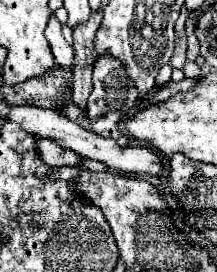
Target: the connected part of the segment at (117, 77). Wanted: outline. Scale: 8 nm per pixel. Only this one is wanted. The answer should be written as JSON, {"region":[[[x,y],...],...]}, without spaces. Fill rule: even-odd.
{"region":[[[104,55],[104,59],[96,59],[94,63],[94,89],[88,97],[88,121],[90,121],[90,129],[96,131],[102,137],[112,137],[118,141],[120,147],[128,145],[128,137],[122,133],[122,121],[124,117],[132,111],[132,107],[136,105],[136,101],[140,99],[140,91],[136,91],[136,87],[132,87],[132,79],[128,79],[128,75],[124,75],[124,65],[116,63],[116,59],[108,59],[108,55]]]}

